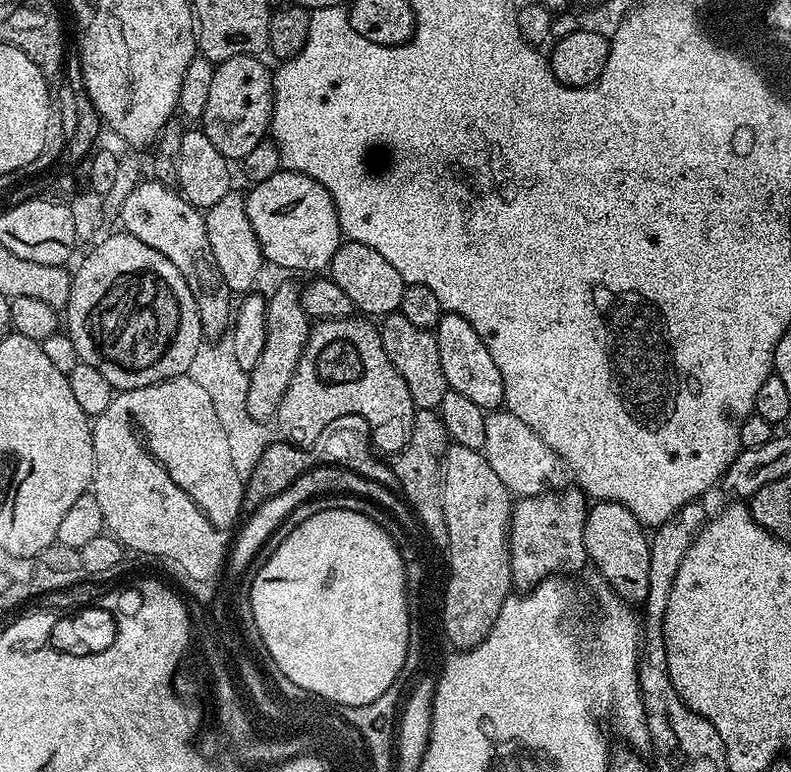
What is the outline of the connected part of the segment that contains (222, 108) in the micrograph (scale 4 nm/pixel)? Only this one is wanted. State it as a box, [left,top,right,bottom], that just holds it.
[202,55,274,162]

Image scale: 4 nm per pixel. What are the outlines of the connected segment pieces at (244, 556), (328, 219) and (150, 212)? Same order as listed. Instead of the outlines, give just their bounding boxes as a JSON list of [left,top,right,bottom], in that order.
[[230,464,374,574],[244,170,342,273],[118,178,234,337]]

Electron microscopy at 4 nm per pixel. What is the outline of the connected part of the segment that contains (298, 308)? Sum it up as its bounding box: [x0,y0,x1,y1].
[246,284,310,421]

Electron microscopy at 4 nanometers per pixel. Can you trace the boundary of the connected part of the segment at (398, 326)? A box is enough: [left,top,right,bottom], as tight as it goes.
[378,310,450,409]

